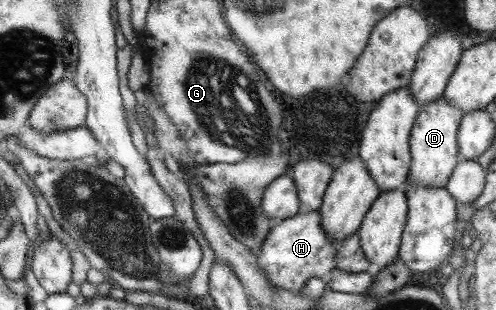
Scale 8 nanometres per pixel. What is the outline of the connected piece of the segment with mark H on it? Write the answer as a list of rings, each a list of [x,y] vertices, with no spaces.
[[[306,212],[282,219],[280,224],[271,227],[262,241],[262,248],[254,256],[258,268],[264,270],[264,276],[270,284],[298,294],[308,278],[329,282],[330,272],[336,266],[336,251],[337,243],[320,228],[319,213]]]

